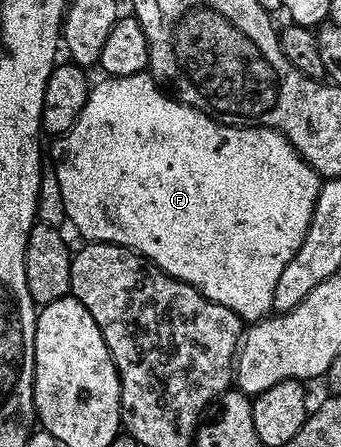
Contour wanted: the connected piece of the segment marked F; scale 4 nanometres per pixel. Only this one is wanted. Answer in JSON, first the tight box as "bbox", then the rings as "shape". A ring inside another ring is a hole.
{"bbox":[36,73,322,325],"shape":[[[148,73],[118,79],[105,77],[102,80],[98,87],[96,84],[90,90],[87,105],[83,105],[83,113],[79,113],[75,125],[71,125],[67,134],[56,140],[53,167],[49,161],[42,162],[36,222],[60,228],[66,215],[70,225],[82,235],[82,240],[130,247],[151,260],[161,271],[194,287],[203,297],[219,305],[227,305],[227,309],[235,312],[246,324],[252,325],[266,318],[273,311],[275,285],[279,285],[279,277],[283,269],[287,269],[287,261],[295,257],[311,225],[313,206],[321,192],[322,176],[289,144],[287,137],[278,131],[273,131],[270,127],[229,127],[225,123],[218,123],[209,115],[188,107],[180,99],[166,93]]]}

